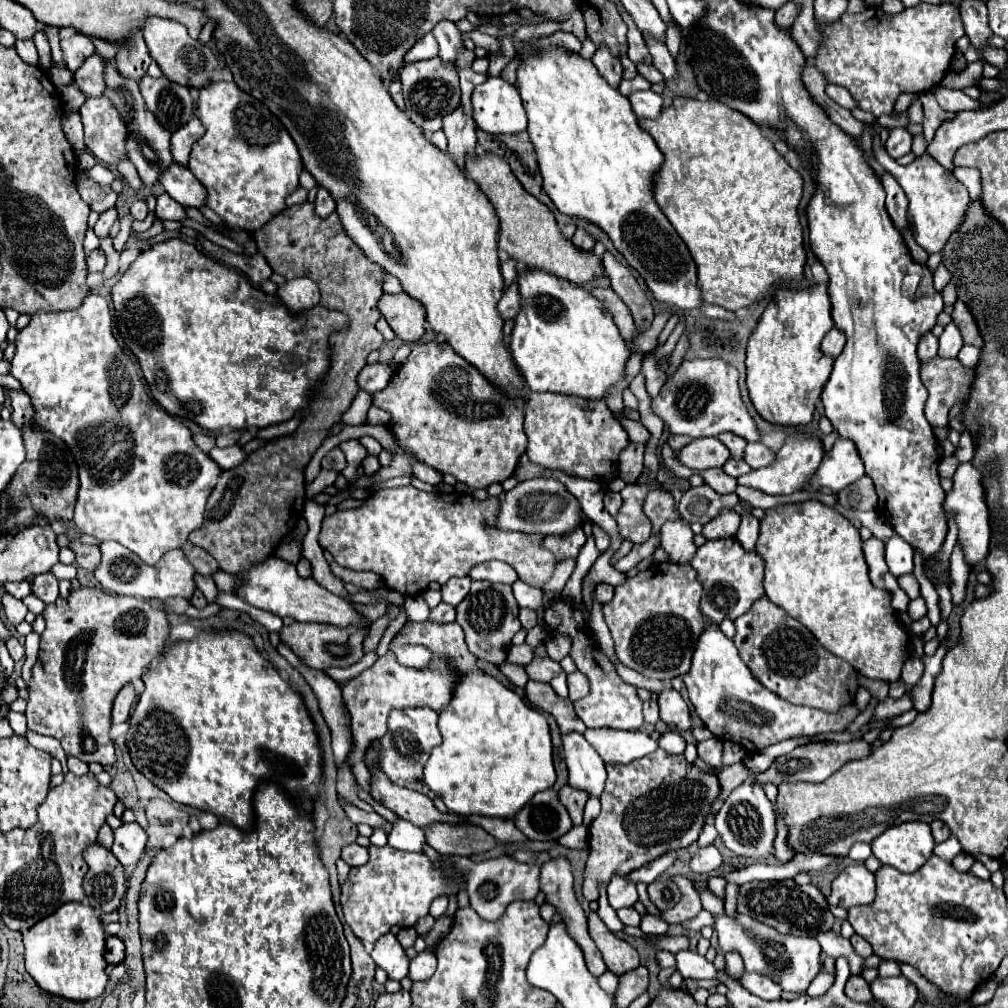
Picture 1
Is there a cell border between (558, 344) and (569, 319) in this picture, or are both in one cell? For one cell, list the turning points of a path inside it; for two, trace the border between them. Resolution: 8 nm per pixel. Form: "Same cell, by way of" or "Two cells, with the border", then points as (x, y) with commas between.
Same cell, by way of (560, 348), (573, 330)

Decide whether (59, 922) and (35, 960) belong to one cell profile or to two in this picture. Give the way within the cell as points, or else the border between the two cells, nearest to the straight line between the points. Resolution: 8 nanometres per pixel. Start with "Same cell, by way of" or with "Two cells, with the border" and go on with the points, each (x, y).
Same cell, by way of (48, 939)

